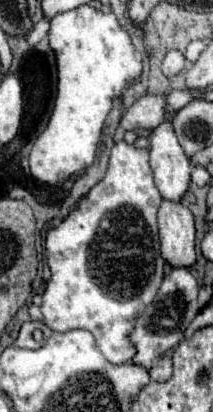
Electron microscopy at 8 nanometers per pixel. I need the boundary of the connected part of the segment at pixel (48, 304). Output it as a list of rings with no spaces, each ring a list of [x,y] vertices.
[[[119,142],[111,150],[109,168],[103,180],[97,182],[89,194],[69,210],[69,216],[45,236],[45,256],[51,270],[41,302],[45,324],[55,332],[67,332],[73,328],[89,330],[111,364],[129,364],[133,360],[135,346],[129,336],[135,328],[137,316],[153,300],[163,280],[165,260],[159,254],[157,236],[157,208],[161,200],[149,168],[149,150],[137,150],[127,142]]]

